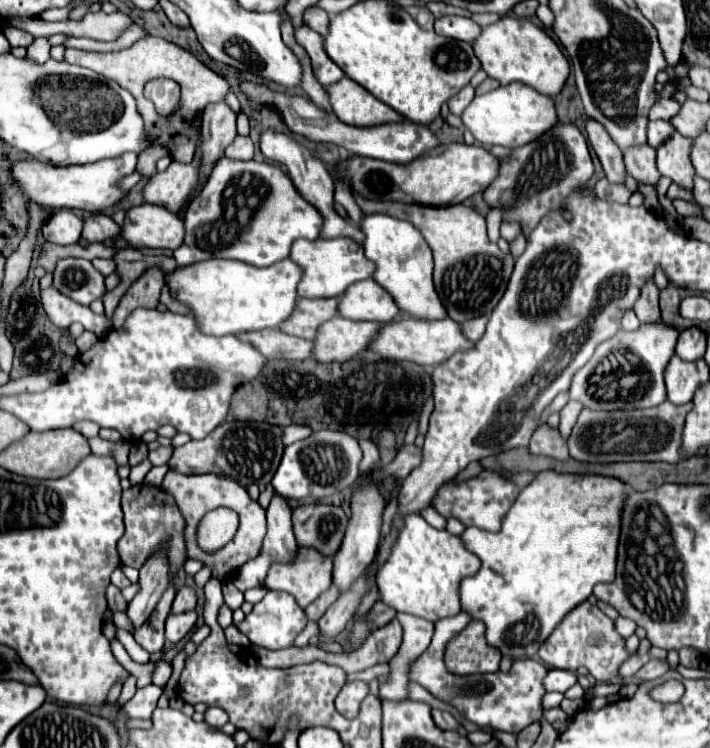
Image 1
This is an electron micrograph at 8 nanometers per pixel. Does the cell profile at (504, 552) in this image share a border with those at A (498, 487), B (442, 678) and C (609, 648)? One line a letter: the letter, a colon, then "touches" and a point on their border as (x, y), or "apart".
A: touches (502, 519)
B: touches (525, 657)
C: touches (557, 624)

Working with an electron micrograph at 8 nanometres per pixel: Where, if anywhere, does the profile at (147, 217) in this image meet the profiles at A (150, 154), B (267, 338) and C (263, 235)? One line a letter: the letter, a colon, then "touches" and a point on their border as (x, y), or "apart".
A: apart
B: apart
C: touches (184, 232)

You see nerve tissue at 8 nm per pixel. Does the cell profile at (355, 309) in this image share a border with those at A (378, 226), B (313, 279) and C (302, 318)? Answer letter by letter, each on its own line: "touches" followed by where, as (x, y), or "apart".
A: touches (387, 293)
B: touches (352, 283)
C: touches (338, 306)

